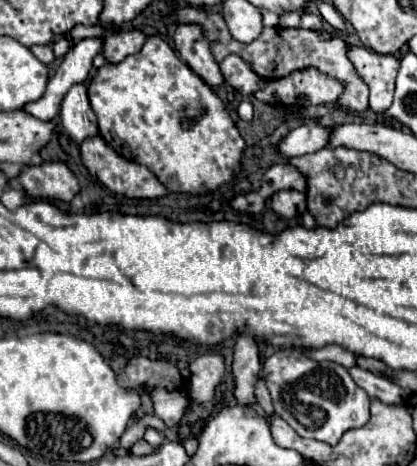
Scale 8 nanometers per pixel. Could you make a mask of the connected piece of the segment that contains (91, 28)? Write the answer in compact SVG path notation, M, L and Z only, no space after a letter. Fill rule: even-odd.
M76 25L72 27L68 33L68 37L72 37L74 41L80 41L80 39L86 39L86 37L96 37L96 35L108 35L102 27L98 25Z

